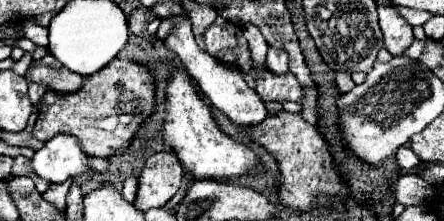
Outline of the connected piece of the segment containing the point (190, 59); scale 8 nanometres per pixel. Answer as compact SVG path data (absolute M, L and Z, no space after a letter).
M180 21L176 23L166 39L164 39L164 45L176 55L180 57L180 61L184 63L184 67L188 69L188 73L196 79L196 83L200 85L200 89L204 91L204 95L230 119L234 121L236 125L244 125L244 127L250 127L250 125L256 125L260 121L266 119L268 111L262 103L262 99L258 97L258 93L254 89L250 89L244 79L242 79L242 73L228 65L228 63L222 63L222 61L216 61L214 57L210 57L208 53L204 53L198 45L196 45L196 39L192 35L192 23L190 21Z

